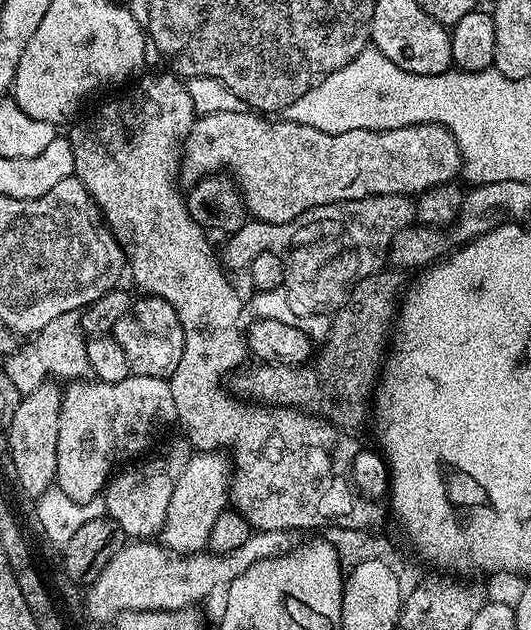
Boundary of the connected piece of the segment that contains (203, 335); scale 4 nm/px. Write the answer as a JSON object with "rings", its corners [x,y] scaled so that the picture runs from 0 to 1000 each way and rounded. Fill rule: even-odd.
{"rings":[[[326,114],[311,116],[269,116],[239,149],[196,163],[139,208],[130,208],[132,240],[139,249],[137,281],[154,287],[185,325],[200,357],[235,386],[234,410],[241,417],[241,435],[252,440],[254,451],[277,468],[307,473],[328,486],[347,527],[347,559],[316,600],[324,635],[331,640],[333,668],[343,670],[367,716],[420,714],[437,722],[431,802],[448,810],[480,843],[569,844],[576,841],[569,829],[599,829],[599,822],[591,822],[591,803],[601,803],[614,765],[621,765],[629,752],[644,752],[644,746],[661,746],[661,733],[678,713],[678,703],[667,697],[665,687],[646,686],[627,670],[589,656],[550,644],[465,641],[431,624],[426,627],[411,614],[411,605],[426,592],[424,600],[456,578],[446,575],[467,568],[452,517],[448,524],[456,473],[426,443],[427,430],[405,398],[403,403],[395,398],[390,367],[362,349],[345,303],[335,303],[343,229],[362,203],[369,179],[350,130]]]}

